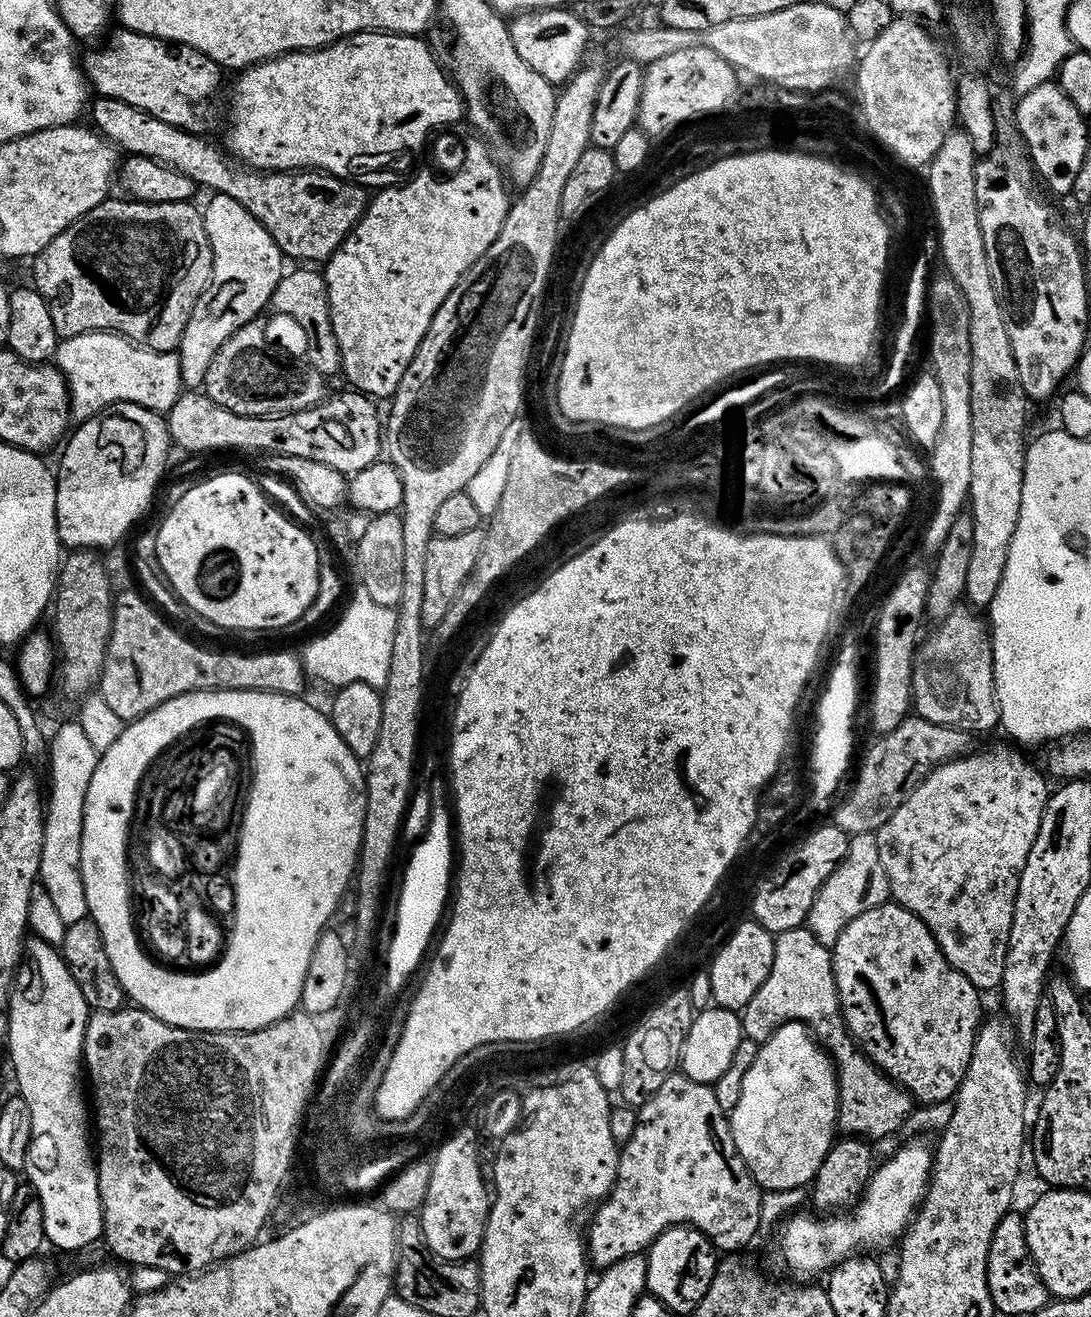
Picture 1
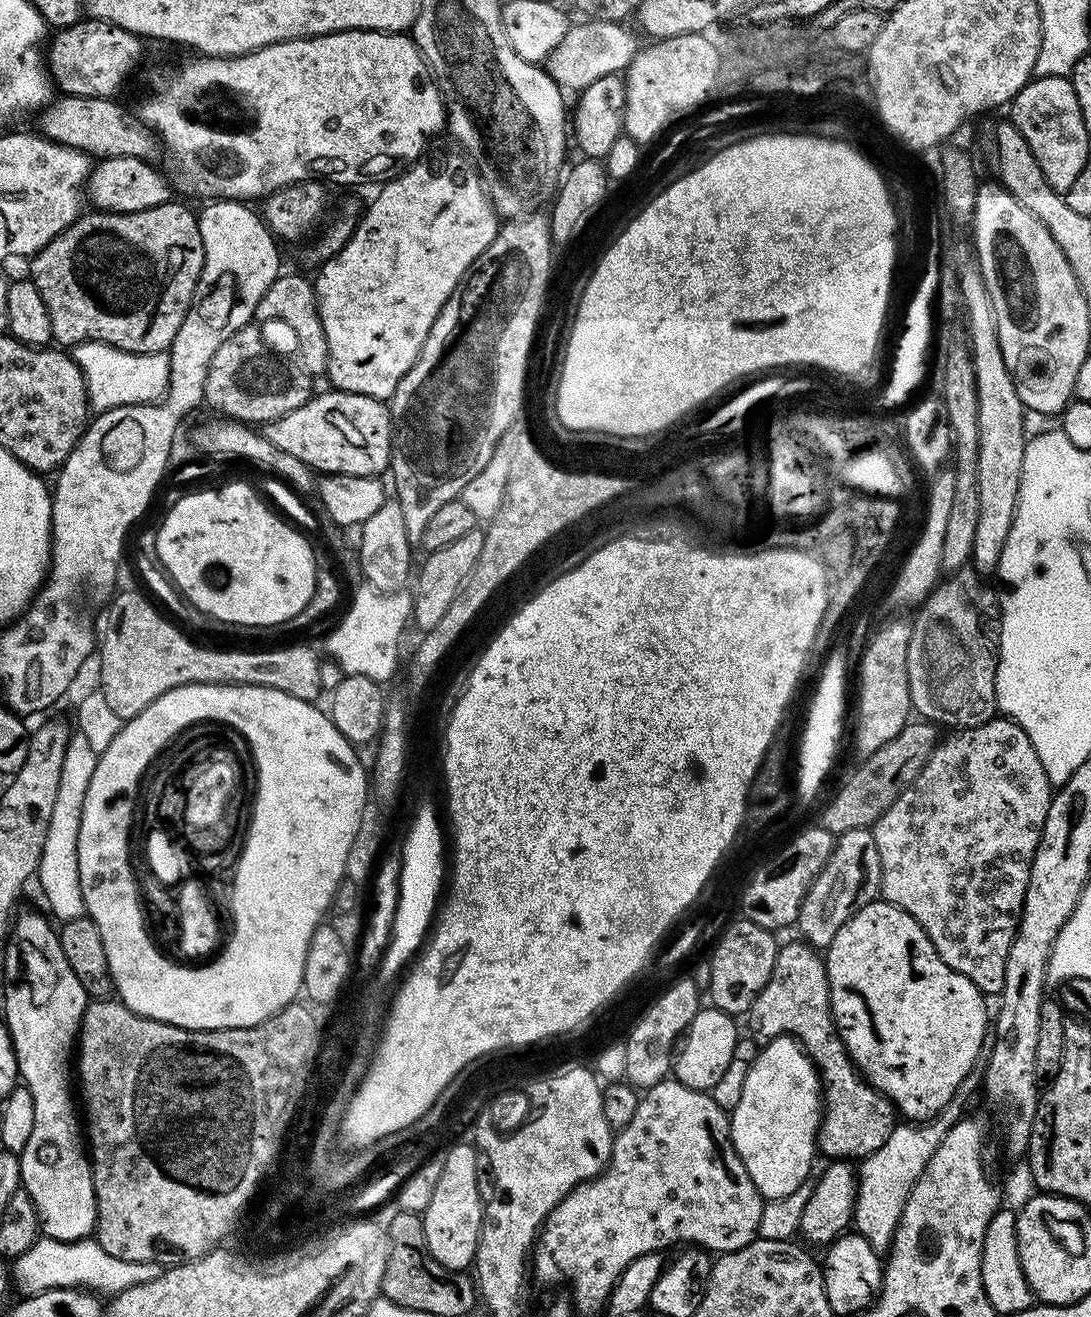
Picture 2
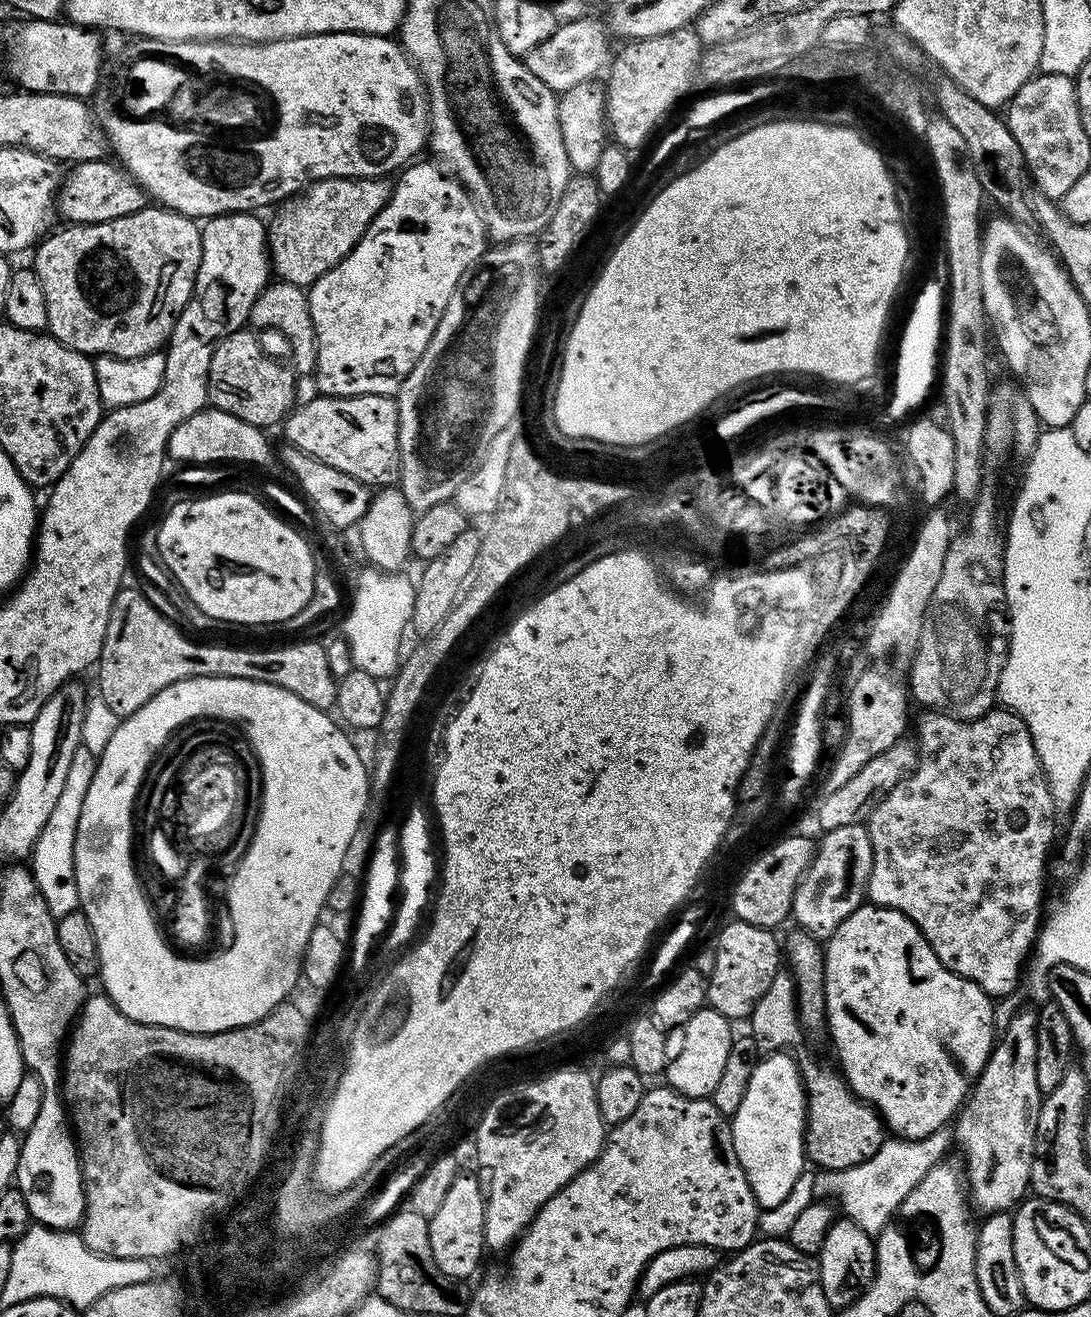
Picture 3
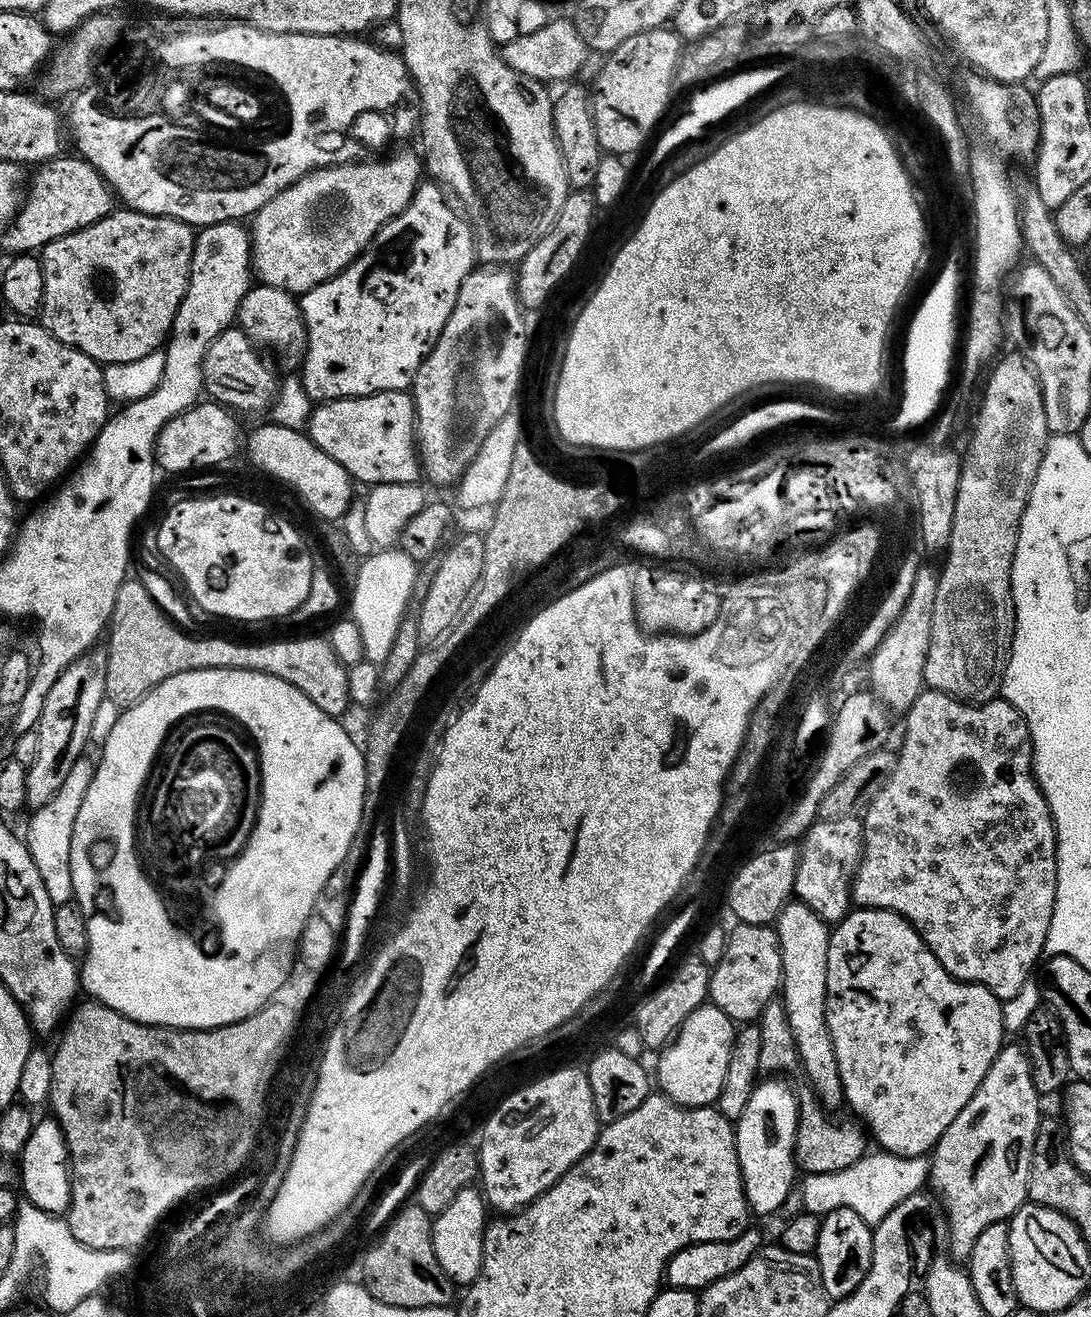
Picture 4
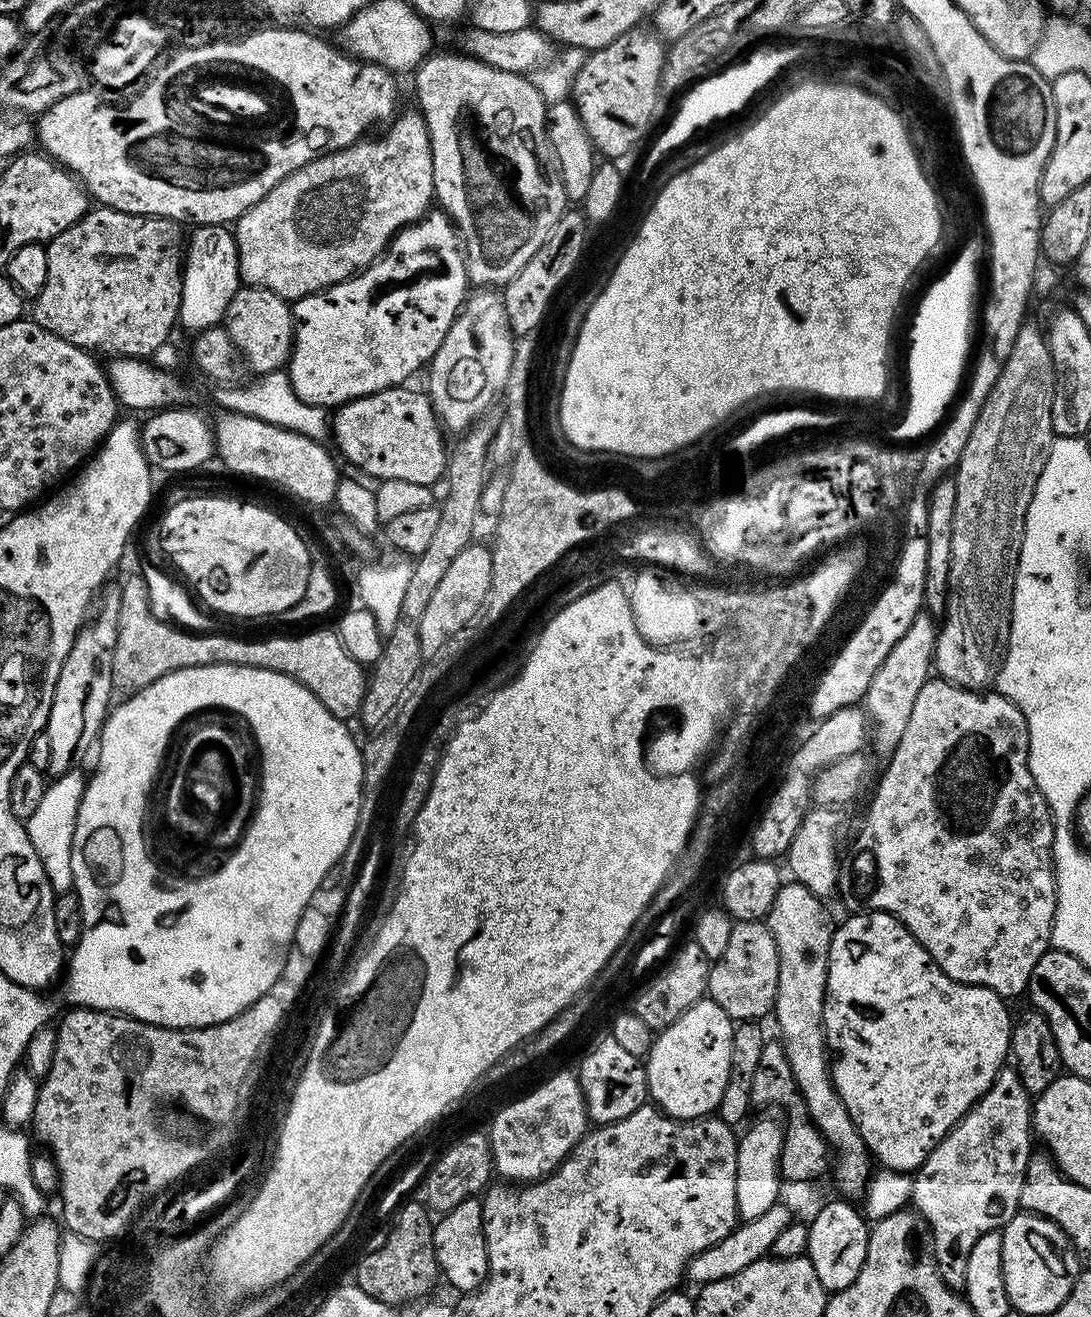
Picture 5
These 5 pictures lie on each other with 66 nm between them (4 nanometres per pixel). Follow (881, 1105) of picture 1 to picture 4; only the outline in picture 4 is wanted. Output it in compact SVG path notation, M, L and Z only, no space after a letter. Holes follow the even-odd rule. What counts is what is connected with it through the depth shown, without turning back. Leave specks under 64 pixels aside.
M779 999L772 1000L762 1010L760 1019L760 1033L762 1034L762 1054L758 1057L760 1071L764 1074L779 1074L790 1081L790 1087L796 1093L796 1107L798 1109L798 1123L796 1125L796 1167L801 1173L832 1172L844 1170L846 1167L854 1166L869 1151L869 1137L865 1129L859 1123L851 1124L848 1120L831 1120L829 1113L823 1104L820 1103L812 1085L804 1079L804 1068L798 1058L798 1050L794 1046L794 1034L790 1034L788 1019L784 1013L784 1005Z

